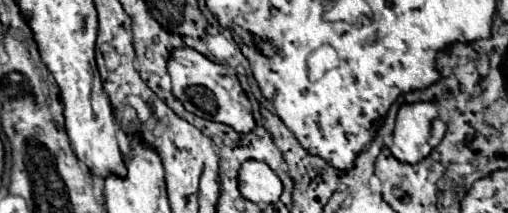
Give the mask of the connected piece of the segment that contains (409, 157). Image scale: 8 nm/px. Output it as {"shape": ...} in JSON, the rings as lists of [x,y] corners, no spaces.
{"shape":[[[411,103],[411,105],[403,105],[397,113],[397,121],[395,121],[395,131],[393,131],[393,145],[391,145],[391,153],[395,159],[399,159],[401,163],[419,163],[421,159],[425,159],[433,147],[437,147],[445,135],[445,123],[439,119],[439,113],[435,109],[433,103]]]}

